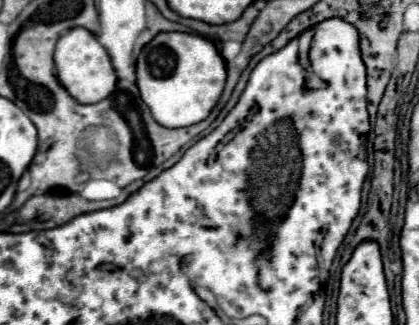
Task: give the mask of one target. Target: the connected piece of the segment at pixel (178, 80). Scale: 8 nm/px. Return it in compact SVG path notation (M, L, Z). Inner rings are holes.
M161 32L137 58L137 86L141 100L151 110L157 124L165 128L193 126L209 116L225 88L227 70L215 44L199 34Z

